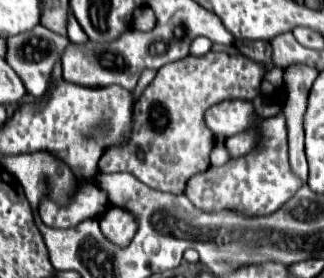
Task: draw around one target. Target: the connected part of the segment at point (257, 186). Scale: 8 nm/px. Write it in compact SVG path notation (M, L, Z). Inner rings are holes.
M279 114L275 118L267 118L261 122L263 140L257 150L247 156L239 156L235 162L227 162L225 166L210 166L205 174L189 180L185 190L187 198L201 210L235 210L247 216L263 216L275 212L283 206L301 186L301 180L289 170L287 162L287 130L285 116Z

